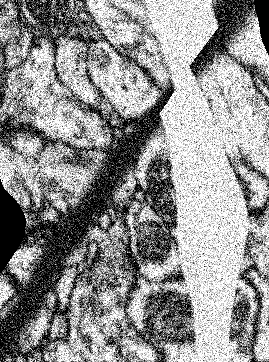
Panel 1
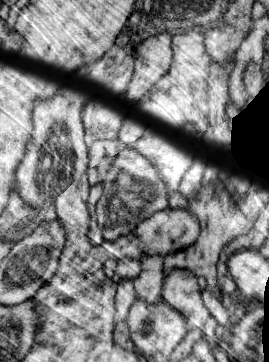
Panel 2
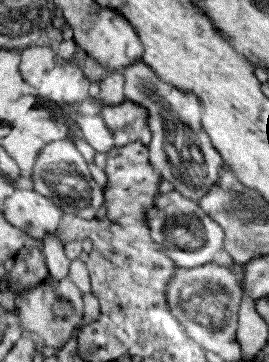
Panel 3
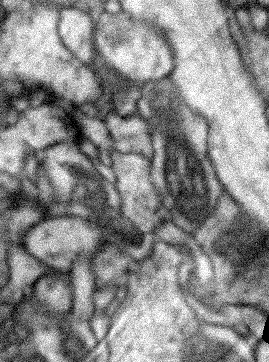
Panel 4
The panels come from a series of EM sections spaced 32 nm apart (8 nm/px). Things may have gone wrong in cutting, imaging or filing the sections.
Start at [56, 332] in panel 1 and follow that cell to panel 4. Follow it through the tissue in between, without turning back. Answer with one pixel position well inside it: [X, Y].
[103, 352]

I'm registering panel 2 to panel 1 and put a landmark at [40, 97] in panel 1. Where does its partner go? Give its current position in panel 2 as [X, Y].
[183, 91]

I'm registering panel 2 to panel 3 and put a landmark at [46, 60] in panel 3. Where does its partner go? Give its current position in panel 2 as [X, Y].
[145, 54]

